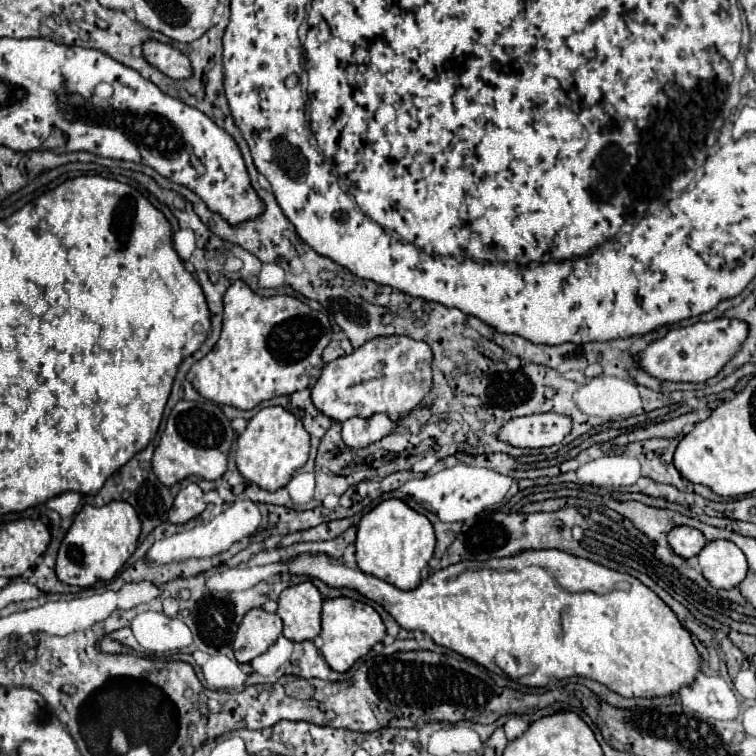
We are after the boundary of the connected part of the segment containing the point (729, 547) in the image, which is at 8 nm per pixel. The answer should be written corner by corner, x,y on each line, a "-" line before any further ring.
726,539
706,543
706,547
698,553
698,559
704,577
716,589
732,589
742,583
748,573
746,555
736,543

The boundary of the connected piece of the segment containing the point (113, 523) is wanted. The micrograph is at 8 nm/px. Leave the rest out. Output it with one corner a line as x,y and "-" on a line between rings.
112,501
104,507
84,505
58,549
58,579
76,587
94,587
98,581
114,579
136,551
140,529
142,523
136,515
136,509
126,501

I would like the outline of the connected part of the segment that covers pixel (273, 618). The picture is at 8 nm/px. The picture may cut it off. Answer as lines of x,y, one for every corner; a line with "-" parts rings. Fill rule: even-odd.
252,609
244,615
236,639
234,655
240,663
248,663
254,657
262,655
278,637
282,635
282,619
278,613
268,613
264,609

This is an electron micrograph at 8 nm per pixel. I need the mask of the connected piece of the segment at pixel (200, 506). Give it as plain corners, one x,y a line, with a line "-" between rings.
194,481
182,483
182,489
174,499
174,505
170,509
168,519
172,523
186,523
186,521
198,517
206,509
202,495
204,495
204,491

